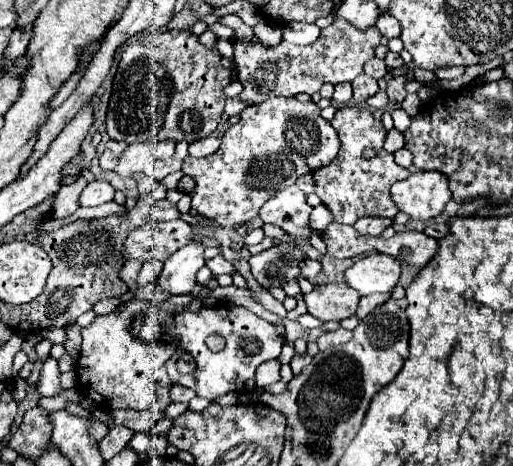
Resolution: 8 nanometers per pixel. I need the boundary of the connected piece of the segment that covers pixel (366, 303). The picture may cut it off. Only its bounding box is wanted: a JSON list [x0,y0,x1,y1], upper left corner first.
[356,293,390,319]

